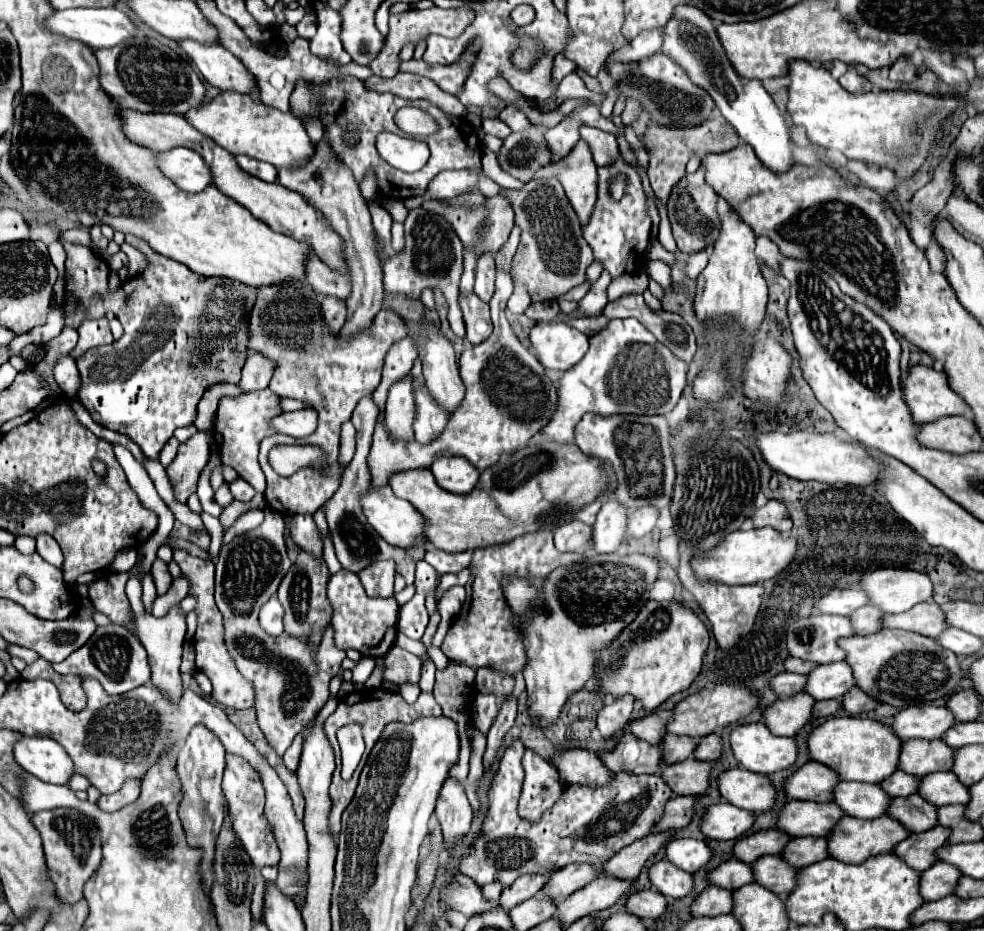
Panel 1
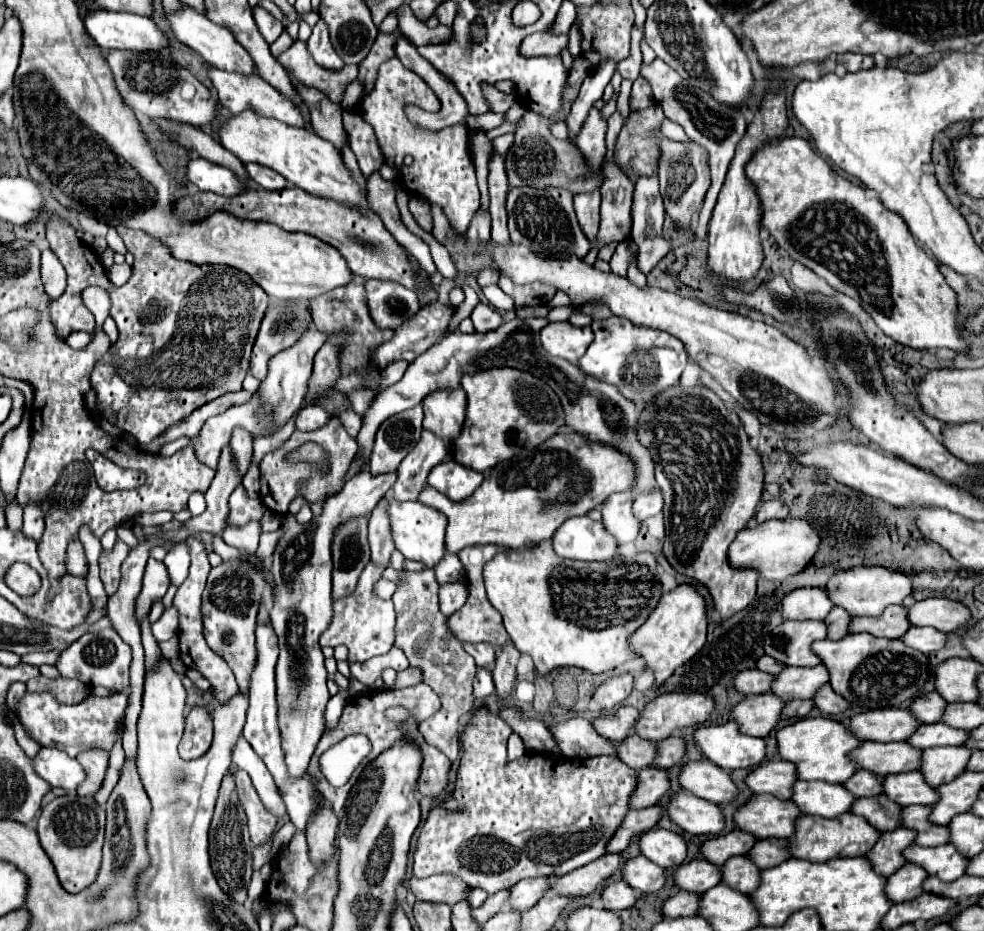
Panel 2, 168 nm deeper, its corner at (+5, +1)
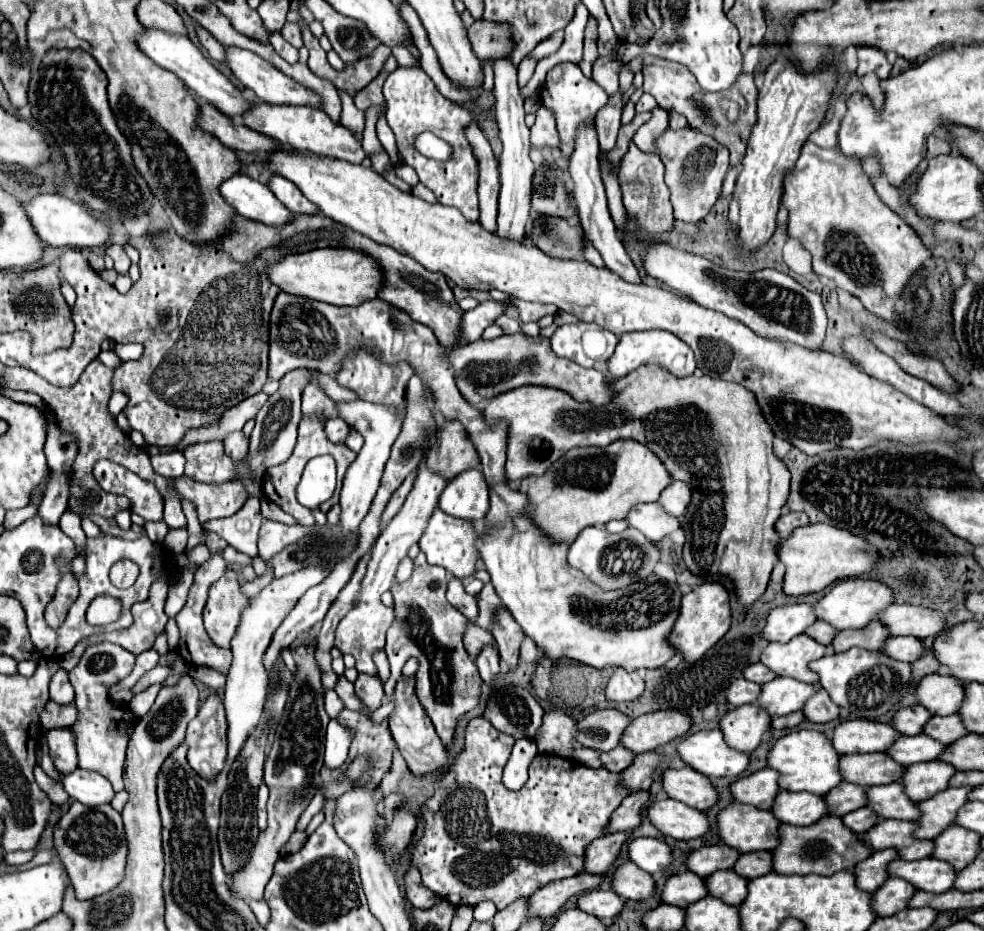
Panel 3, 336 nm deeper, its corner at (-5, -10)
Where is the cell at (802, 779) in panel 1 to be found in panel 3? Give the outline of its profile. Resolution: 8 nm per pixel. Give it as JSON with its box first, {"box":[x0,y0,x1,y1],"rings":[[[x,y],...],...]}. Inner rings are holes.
{"box":[730,768,780,810],"rings":[[[762,768],[754,774],[738,778],[730,784],[730,794],[736,802],[752,804],[760,810],[770,810],[780,788],[776,786],[778,772],[772,768]]]}

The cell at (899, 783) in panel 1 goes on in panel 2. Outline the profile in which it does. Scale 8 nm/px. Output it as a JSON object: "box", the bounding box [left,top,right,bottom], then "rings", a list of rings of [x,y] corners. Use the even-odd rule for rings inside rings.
{"box":[846,769,884,797],"rings":[[[860,769],[856,777],[846,783],[846,789],[850,789],[856,797],[878,797],[884,793],[884,779],[872,771]]]}

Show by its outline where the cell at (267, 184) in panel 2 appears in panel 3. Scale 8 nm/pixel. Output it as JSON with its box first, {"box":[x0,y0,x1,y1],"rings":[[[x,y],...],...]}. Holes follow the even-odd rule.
{"box":[268,176,318,214],"rings":[[[272,176],[268,182],[268,188],[274,192],[274,196],[286,204],[286,208],[292,208],[296,214],[318,214],[318,206],[312,204],[304,194],[298,190],[298,186],[284,176]]]}

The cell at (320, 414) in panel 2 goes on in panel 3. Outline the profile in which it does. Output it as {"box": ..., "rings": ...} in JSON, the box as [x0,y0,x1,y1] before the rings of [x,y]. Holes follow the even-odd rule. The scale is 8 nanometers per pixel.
{"box":[326,418,350,444],"rings":[[[330,418],[330,420],[326,422],[328,440],[334,442],[334,444],[344,444],[348,432],[350,432],[348,424],[344,424],[344,420],[340,420],[340,418]]]}

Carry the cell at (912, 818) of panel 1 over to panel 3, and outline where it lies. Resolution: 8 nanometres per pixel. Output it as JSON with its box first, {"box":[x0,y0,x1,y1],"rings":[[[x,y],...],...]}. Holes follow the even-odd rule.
{"box":[842,808,878,834],"rings":[[[858,808],[846,816],[842,816],[842,822],[854,832],[854,834],[864,834],[868,828],[872,828],[878,822],[878,816],[870,808]]]}

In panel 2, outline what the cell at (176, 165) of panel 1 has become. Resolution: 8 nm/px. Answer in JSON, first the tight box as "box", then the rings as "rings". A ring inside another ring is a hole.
{"box":[184,155,244,197],"rings":[[[190,155],[184,169],[186,169],[188,183],[192,183],[198,191],[212,191],[212,193],[220,193],[226,197],[232,197],[244,191],[244,185],[240,185],[234,173],[202,157]]]}

